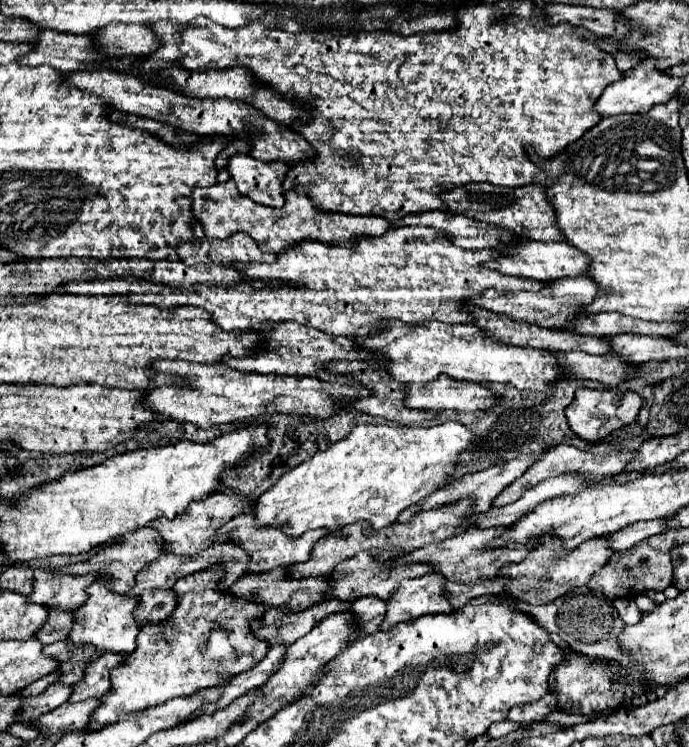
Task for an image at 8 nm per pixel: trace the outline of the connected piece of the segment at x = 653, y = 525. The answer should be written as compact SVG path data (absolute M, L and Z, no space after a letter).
M664 519L650 521L650 523L634 523L634 525L628 525L622 531L614 533L614 547L618 547L618 551L626 551L626 549L634 547L636 543L640 543L642 539L648 539L648 537L664 533L664 531L668 531L668 525Z

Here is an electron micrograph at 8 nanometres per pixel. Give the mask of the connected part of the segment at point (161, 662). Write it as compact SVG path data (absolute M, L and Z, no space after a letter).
M214 565L206 571L198 571L194 575L178 579L174 585L178 607L164 623L164 641L162 623L154 625L148 621L138 635L136 651L128 659L128 653L108 651L86 669L86 677L78 683L74 699L70 701L102 697L110 691L102 699L102 705L94 711L88 723L90 729L100 729L108 723L114 723L116 717L132 715L136 711L144 711L146 707L156 707L178 695L192 695L202 687L210 687L218 671L226 671L226 675L238 675L254 667L258 661L262 661L262 657L266 657L270 645L268 641L258 639L250 625L252 621L262 619L262 615L266 613L266 605L252 599L242 599L238 595L230 595L228 591L220 589L224 575L224 567Z

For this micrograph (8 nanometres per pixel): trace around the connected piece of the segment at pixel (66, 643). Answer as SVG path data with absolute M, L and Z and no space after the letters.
M62 639L46 645L50 655L58 655L60 661L62 683L77 683L85 674L85 668L98 657L96 647L90 643L72 643L70 639Z

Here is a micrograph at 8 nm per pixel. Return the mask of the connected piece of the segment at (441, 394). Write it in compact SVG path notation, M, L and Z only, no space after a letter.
M440 375L428 383L408 383L404 405L412 409L476 411L492 407L494 397L484 385Z

